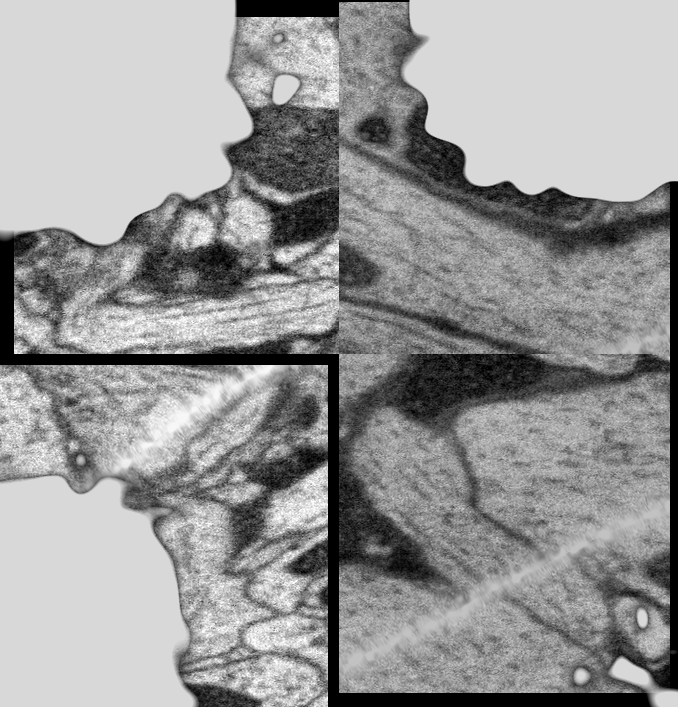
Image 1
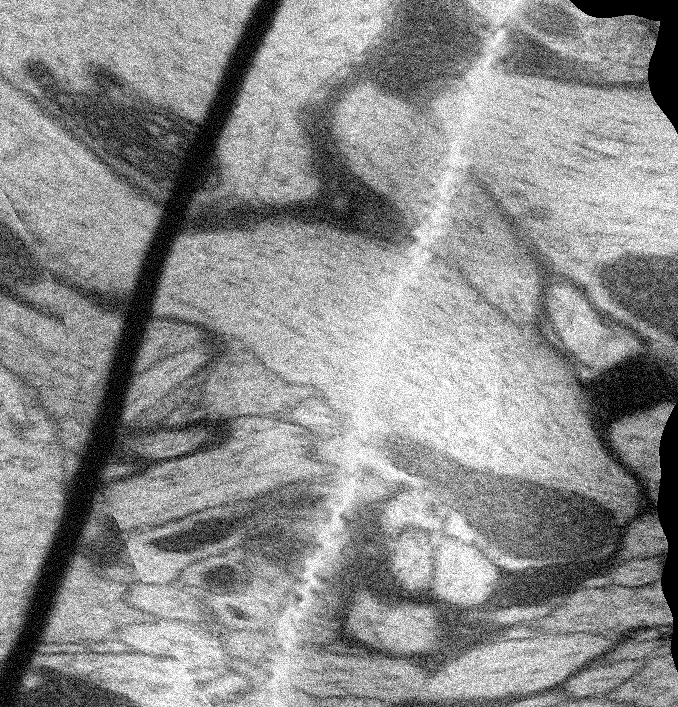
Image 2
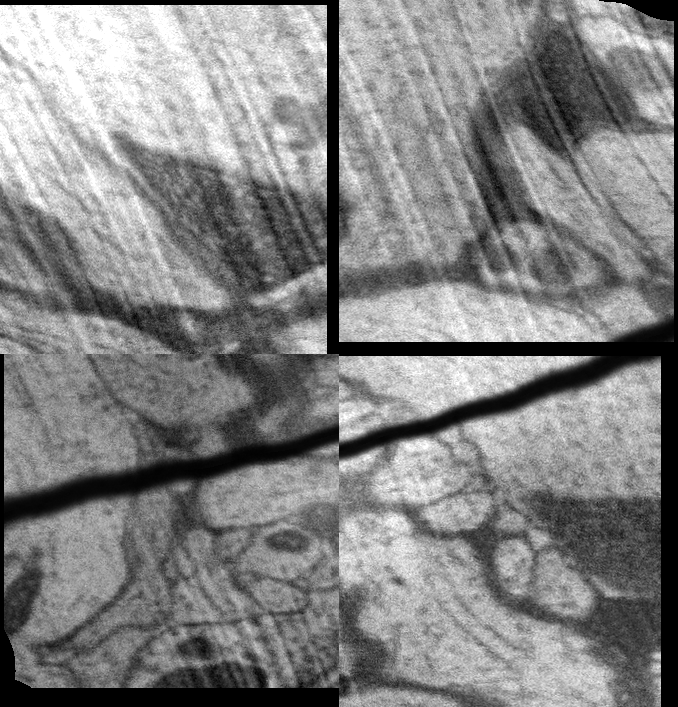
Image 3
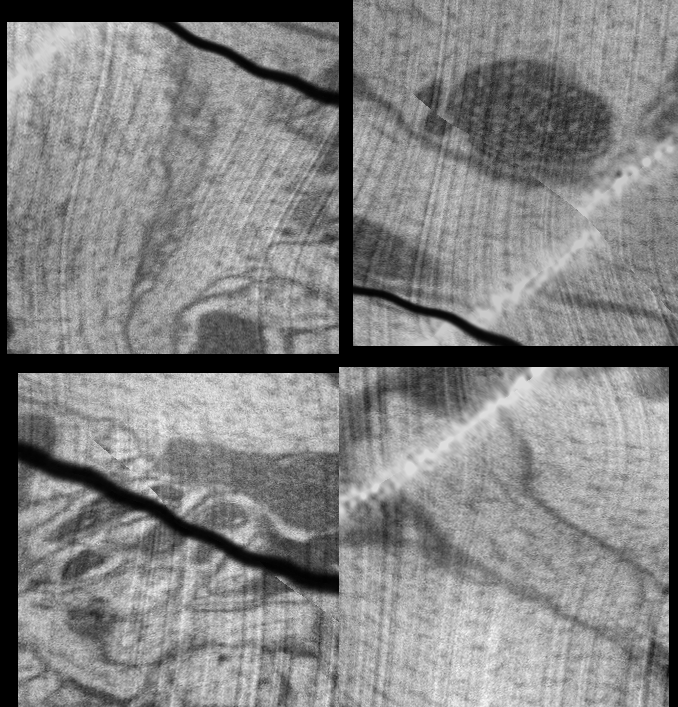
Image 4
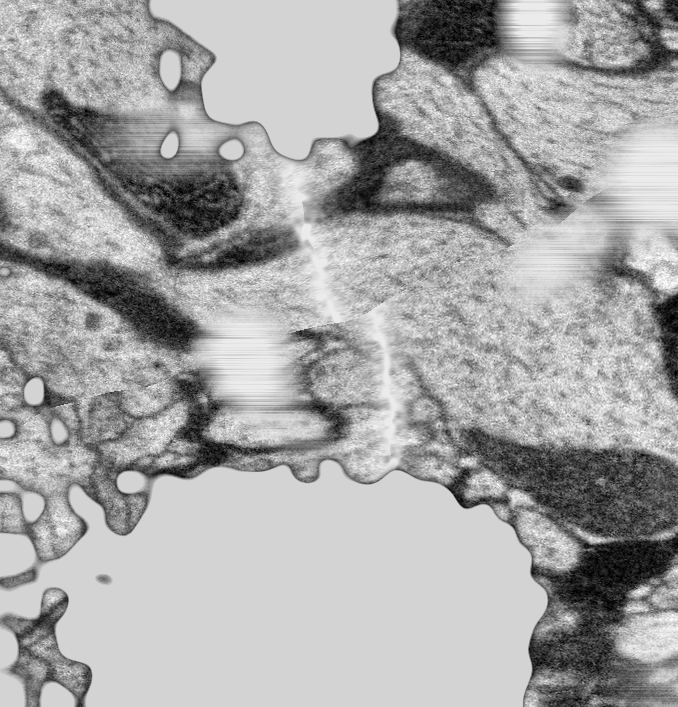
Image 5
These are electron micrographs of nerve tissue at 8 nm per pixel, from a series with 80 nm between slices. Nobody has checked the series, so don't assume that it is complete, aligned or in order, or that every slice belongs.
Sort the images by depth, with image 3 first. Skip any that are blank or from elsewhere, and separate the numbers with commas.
3, 5, 2, 1, 4

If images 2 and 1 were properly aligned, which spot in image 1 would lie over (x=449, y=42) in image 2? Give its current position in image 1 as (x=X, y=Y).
(x=471, y=365)

